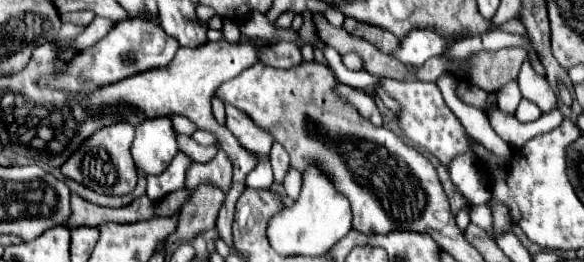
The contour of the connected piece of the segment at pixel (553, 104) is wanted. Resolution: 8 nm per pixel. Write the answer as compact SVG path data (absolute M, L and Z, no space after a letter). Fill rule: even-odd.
M525 61L525 65L521 67L519 73L519 91L523 95L523 99L533 101L543 113L551 113L553 109L557 109L557 97L553 93L553 89L549 87L547 79L539 77L529 61Z

